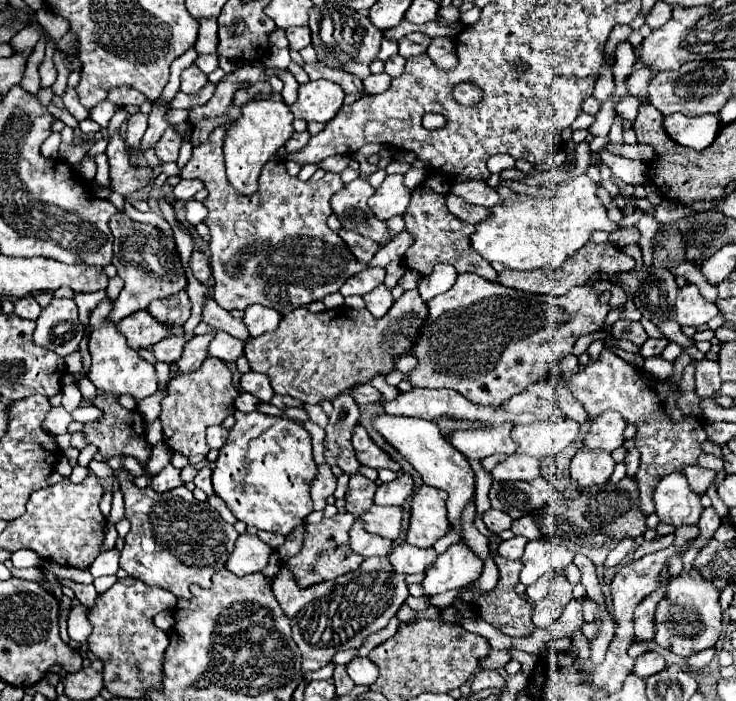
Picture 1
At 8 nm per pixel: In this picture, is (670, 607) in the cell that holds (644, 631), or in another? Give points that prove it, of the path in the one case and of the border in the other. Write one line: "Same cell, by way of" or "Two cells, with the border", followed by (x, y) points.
Two cells, with the border (654, 640), (654, 611), (655, 608), (658, 606), (658, 603), (661, 603), (663, 596), (666, 594), (667, 585)

